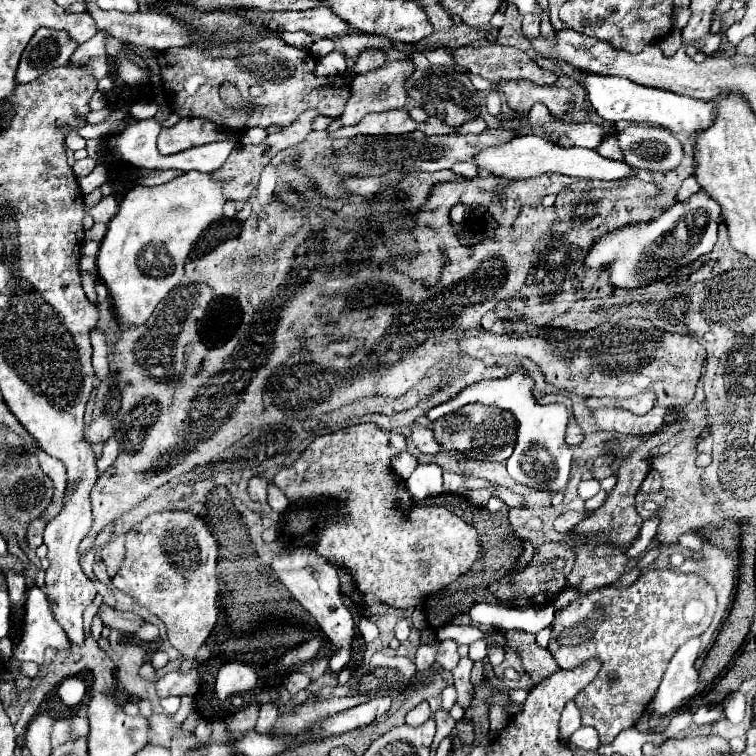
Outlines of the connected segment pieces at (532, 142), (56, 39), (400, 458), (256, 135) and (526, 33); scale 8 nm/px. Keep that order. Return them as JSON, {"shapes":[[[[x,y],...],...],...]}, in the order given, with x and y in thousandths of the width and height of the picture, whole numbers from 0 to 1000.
{"shapes":[[[[687,179],[668,192],[642,197],[628,208],[628,218],[647,224],[655,231],[665,231],[665,234],[676,234],[676,237],[697,237],[697,234],[710,234],[716,229],[734,226],[734,229],[745,229],[753,234],[769,234],[769,237],[816,239],[816,237],[832,234],[832,229],[837,226],[837,221],[829,218],[827,213],[803,210],[803,208],[795,208],[790,200],[771,197],[771,194],[747,197],[713,179]]],[[[49,38],[28,73],[20,107],[38,110],[73,89],[89,86],[99,62],[102,57],[86,41]]],[[[528,599],[528,602],[517,604],[517,618],[530,634],[536,634],[552,618],[552,607],[541,599]]],[[[335,168],[335,171],[327,171],[324,173],[324,179],[319,181],[319,189],[348,189],[348,184],[351,184],[351,171],[345,171],[345,168]]],[[[694,20],[692,22],[692,36],[689,36],[689,44],[694,52],[708,52],[713,49],[713,22],[710,20]]]]}

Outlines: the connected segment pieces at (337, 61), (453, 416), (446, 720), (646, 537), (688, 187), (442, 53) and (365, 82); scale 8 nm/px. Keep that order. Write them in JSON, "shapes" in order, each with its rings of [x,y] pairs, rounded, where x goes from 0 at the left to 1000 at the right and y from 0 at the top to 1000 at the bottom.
{"shapes":[[[[440,67],[440,70],[435,70],[435,73],[430,73],[430,75],[425,75],[425,78],[419,81],[419,86],[417,86],[417,99],[438,102],[438,99],[451,99],[451,97],[456,97],[456,91],[459,91],[456,75],[454,75],[451,70]]],[[[631,533],[615,536],[607,544],[581,552],[570,562],[570,570],[575,575],[575,583],[586,591],[586,597],[604,597],[618,607],[628,607],[628,610],[671,610],[679,599],[681,578],[684,578],[681,554],[676,546]]],[[[578,938],[575,943],[573,943],[573,951],[575,951],[575,959],[578,959],[578,970],[575,970],[575,978],[573,978],[573,991],[583,983],[583,978],[586,975],[591,975],[594,970],[597,970],[597,964],[602,962],[602,954],[597,951],[597,946],[589,940],[589,938]]],[[[861,687],[861,689],[853,689],[853,692],[851,692],[843,716],[840,716],[840,718],[835,721],[835,726],[827,731],[832,739],[845,737],[845,734],[848,734],[848,731],[861,721],[861,713],[864,713],[866,705],[869,705],[869,694],[872,694],[869,687]]],[[[914,231],[903,239],[903,247],[898,250],[898,258],[896,258],[896,266],[903,266],[903,263],[911,263],[917,255],[925,253],[925,245],[922,245],[922,237]]],[[[581,62],[581,65],[562,65],[560,70],[562,70],[562,75],[565,75],[573,86],[594,86],[594,89],[602,86],[602,78],[599,78],[597,67],[589,65],[589,62]]],[[[520,81],[515,86],[507,86],[501,91],[485,94],[480,99],[472,99],[467,104],[464,112],[464,128],[456,139],[454,152],[448,155],[454,165],[472,165],[483,152],[488,149],[504,149],[504,147],[520,147],[520,144],[530,144],[536,139],[538,123],[533,118],[536,107],[541,104],[541,99],[549,94],[546,81]]]]}

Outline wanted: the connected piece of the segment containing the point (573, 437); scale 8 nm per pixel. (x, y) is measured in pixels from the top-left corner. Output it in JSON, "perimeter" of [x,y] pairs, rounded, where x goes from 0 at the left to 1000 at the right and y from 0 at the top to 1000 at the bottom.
{"perimeter":[[[753,552],[753,562],[750,562],[750,581],[747,581],[753,589],[766,589],[771,583],[771,570],[769,565],[763,562],[761,552]]]}

